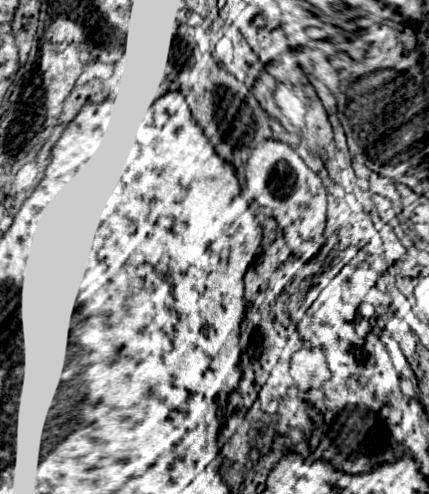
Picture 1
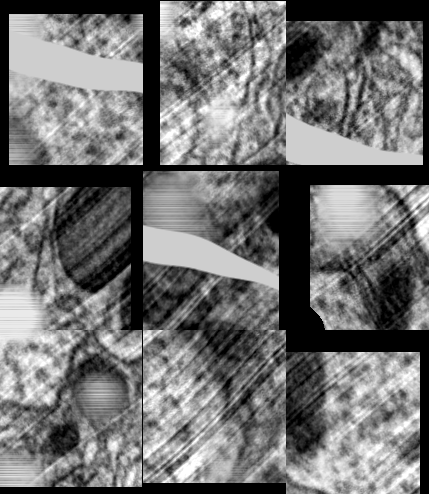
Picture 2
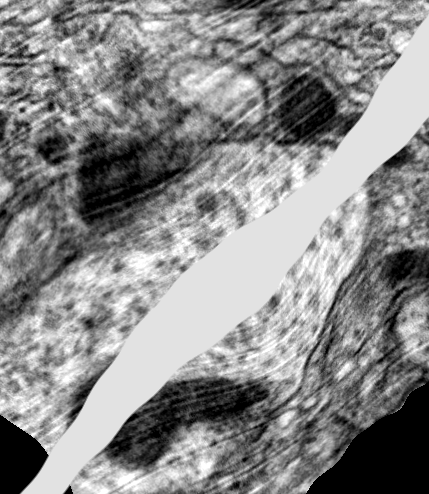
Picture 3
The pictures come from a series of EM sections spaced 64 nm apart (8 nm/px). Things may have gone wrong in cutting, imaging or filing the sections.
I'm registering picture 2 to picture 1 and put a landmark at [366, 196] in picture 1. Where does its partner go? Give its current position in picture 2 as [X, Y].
[244, 123]

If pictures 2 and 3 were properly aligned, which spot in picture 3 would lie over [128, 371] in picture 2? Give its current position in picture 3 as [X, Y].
[275, 82]

